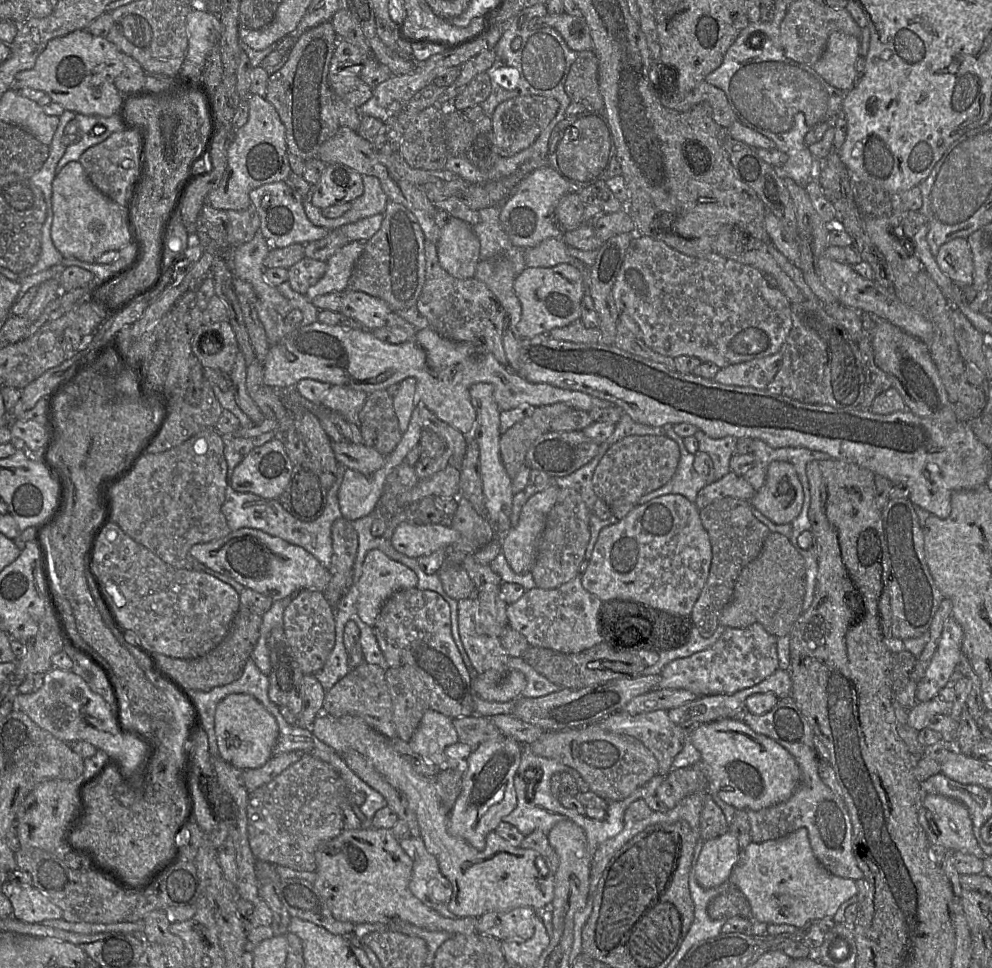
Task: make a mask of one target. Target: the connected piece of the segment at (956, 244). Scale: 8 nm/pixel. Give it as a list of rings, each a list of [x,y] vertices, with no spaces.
[[[958,237],[942,244],[935,260],[941,271],[955,284],[972,284],[974,267],[966,238]]]

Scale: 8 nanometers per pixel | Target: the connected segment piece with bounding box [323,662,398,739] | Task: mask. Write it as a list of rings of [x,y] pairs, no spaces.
[[[362,662],[338,681],[328,692],[323,701],[323,711],[334,717],[358,716],[370,727],[385,737],[396,738],[393,722],[393,703],[386,680],[386,671],[376,664]]]

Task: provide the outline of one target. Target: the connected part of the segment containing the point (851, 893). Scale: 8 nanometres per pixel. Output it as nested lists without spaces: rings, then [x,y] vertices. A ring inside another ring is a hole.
[[[799,828],[783,837],[761,843],[751,842],[740,851],[740,857],[729,880],[747,898],[751,907],[751,919],[766,924],[788,924],[807,928],[814,920],[832,918],[839,906],[855,897],[857,886],[853,879],[831,874],[814,855],[806,828]]]

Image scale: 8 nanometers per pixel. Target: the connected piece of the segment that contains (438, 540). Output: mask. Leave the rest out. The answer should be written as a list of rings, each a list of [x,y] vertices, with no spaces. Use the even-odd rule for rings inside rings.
[[[402,521],[392,536],[392,545],[400,553],[419,558],[440,548],[449,548],[460,538],[460,533],[443,524],[411,524]]]

